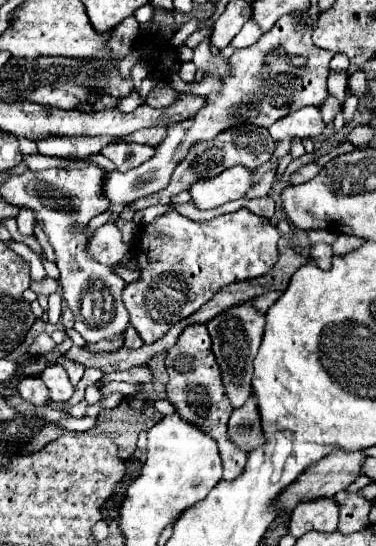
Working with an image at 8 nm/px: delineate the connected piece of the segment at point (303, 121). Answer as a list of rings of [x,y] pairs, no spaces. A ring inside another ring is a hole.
[[[304,106],[304,110],[296,110],[288,114],[288,118],[280,118],[268,128],[270,136],[278,140],[274,156],[280,160],[290,152],[290,138],[316,138],[324,132],[324,120],[316,106]]]

